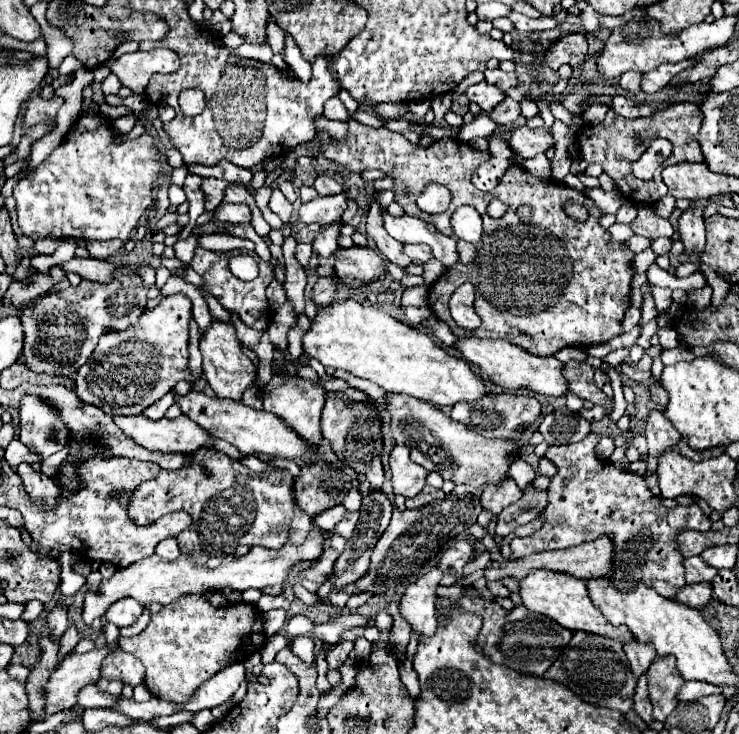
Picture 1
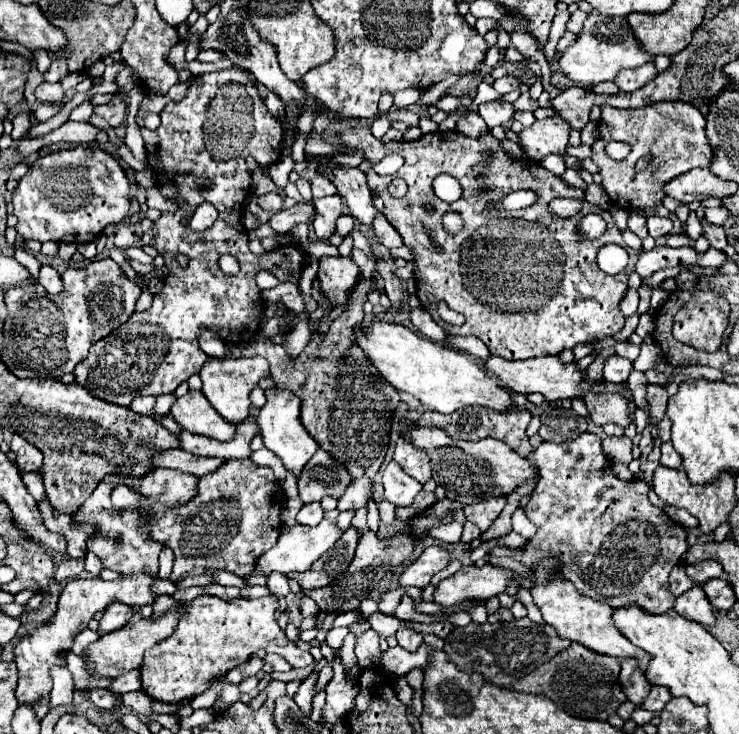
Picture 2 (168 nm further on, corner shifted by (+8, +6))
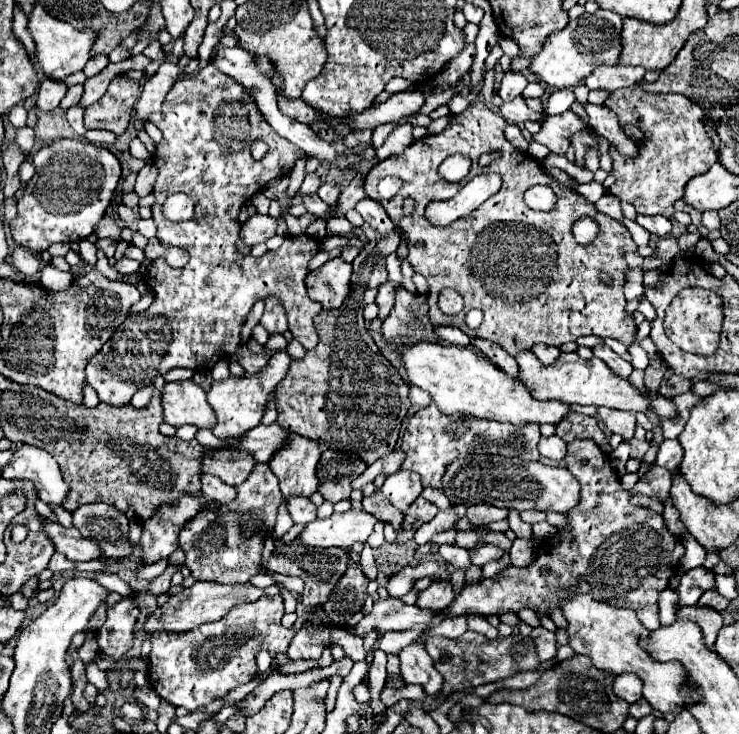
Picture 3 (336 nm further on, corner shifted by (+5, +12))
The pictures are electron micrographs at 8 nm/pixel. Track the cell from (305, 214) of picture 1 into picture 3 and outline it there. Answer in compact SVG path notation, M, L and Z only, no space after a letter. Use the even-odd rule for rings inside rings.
M253 214L253 216L249 216L249 220L245 220L241 224L239 236L241 236L245 246L253 248L253 246L273 238L275 236L275 228L277 228L277 220L275 218L269 218L267 214L265 216Z

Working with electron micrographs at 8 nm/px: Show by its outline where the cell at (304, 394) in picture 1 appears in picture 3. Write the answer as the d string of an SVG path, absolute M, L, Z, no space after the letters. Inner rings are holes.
M291 434L291 444L279 450L269 462L269 468L279 478L279 488L283 492L283 498L289 496L309 498L311 494L317 492L319 456L321 450L313 440Z

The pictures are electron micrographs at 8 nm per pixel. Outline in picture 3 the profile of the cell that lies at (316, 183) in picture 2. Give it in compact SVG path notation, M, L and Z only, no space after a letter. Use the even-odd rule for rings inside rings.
M323 182L321 188L319 188L319 198L329 204L329 206L335 206L339 196L341 196L341 186L339 184L333 184L333 182Z

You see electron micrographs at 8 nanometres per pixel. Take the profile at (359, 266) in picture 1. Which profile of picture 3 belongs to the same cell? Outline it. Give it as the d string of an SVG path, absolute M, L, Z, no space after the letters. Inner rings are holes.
M341 258L329 260L317 270L311 270L305 278L307 296L313 302L319 302L325 310L339 308L349 292L351 280L351 264L343 262Z

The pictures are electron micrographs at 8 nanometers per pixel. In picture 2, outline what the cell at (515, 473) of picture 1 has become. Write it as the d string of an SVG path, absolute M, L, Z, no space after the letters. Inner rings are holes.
M522 508L514 510L514 514L512 514L512 528L514 528L514 532L518 532L524 538L532 538L532 534L536 532L536 526L532 526L528 522L528 518L526 518Z

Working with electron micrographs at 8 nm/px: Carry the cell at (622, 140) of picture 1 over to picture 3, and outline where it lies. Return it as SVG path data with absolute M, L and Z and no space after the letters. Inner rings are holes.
M639 84L621 88L609 94L605 106L613 110L619 124L639 124L645 134L645 144L639 148L639 158L631 160L611 148L615 184L609 188L621 202L635 206L637 214L673 216L673 204L683 198L685 186L691 178L707 172L717 162L717 152L705 128L703 108L681 94L651 94Z

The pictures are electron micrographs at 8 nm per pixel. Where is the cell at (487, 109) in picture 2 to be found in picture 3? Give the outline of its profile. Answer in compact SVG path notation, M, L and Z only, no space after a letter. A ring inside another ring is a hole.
M515 98L511 102L505 102L501 108L499 108L499 114L509 122L509 124L515 124L515 126L523 126L525 122L543 122L545 114L543 112L535 112L531 110L523 98Z

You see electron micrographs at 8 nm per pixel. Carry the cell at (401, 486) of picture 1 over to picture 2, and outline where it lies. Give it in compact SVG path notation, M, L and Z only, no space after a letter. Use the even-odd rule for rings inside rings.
M394 460L384 468L382 484L384 498L396 506L410 506L414 496L422 490L422 484L416 478L410 478Z

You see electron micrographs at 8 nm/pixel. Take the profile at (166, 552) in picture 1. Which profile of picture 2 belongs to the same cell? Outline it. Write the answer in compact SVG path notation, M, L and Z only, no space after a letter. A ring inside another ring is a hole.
M164 546L164 548L162 548L162 552L160 552L160 570L158 570L158 576L160 576L162 580L170 578L170 574L172 574L172 562L174 562L172 548Z

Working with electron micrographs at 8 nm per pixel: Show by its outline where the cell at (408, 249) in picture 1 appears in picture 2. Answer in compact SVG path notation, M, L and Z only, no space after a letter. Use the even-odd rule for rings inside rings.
M378 214L372 226L374 226L374 232L376 232L378 242L384 244L386 248L398 248L398 246L404 244L404 240L402 240L402 236L398 234L398 230L396 230L390 222L386 222L384 216Z

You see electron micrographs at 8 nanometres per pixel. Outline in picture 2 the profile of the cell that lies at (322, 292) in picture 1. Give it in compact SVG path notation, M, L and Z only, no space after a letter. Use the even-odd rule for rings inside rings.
M282 282L276 288L264 290L262 300L267 304L278 304L278 300L282 300L289 312L304 312L304 296L294 282Z

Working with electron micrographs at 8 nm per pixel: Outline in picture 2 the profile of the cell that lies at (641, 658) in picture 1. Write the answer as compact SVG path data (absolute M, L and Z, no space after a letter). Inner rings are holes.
M622 658L622 670L620 670L620 686L626 694L626 698L634 704L642 704L644 698L650 694L652 684L646 680L646 674L640 670L636 658Z

